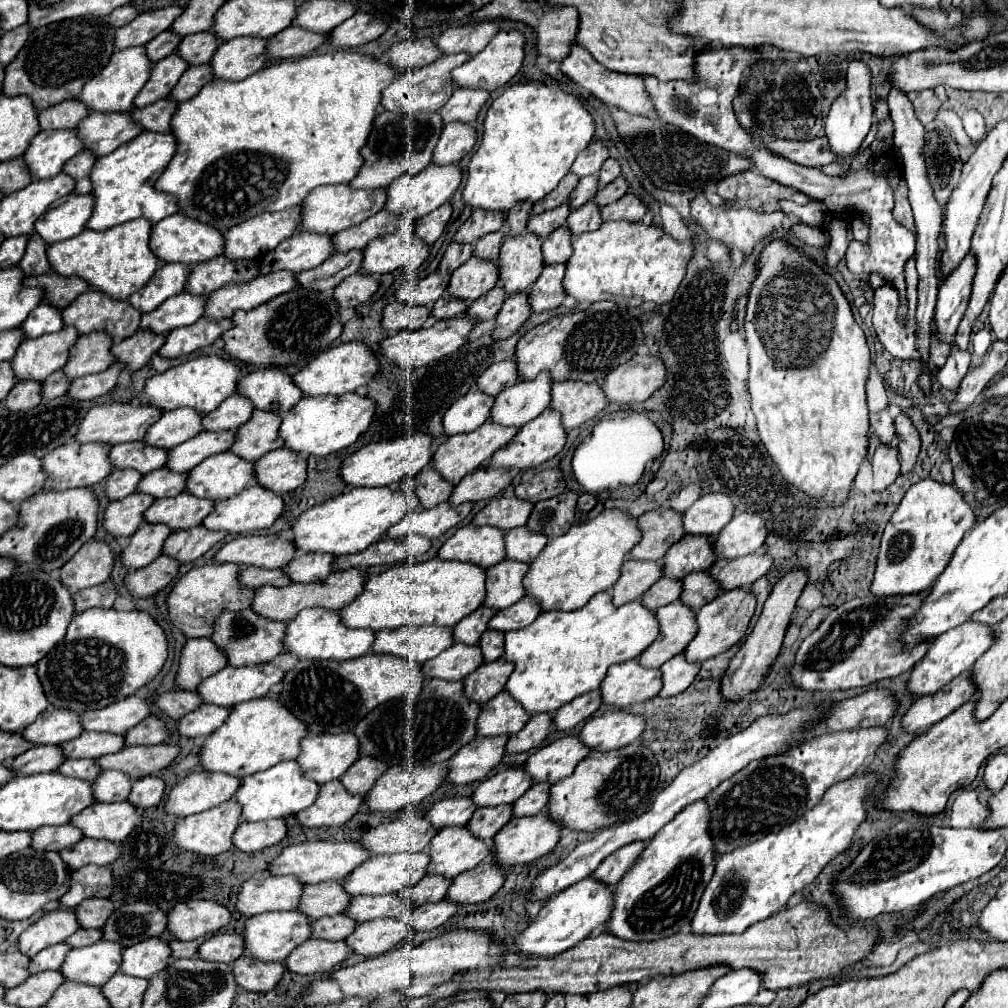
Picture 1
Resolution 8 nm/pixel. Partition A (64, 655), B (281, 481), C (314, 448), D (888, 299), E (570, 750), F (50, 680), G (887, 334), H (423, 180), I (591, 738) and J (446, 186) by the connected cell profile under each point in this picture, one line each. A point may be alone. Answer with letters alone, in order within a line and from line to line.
A F
B
C
D G
E
H J
I

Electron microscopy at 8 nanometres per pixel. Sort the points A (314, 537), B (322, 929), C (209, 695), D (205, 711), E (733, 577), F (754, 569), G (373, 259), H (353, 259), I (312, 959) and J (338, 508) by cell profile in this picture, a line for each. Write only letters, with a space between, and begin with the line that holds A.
A J
B
C
D
E F
G
H
I

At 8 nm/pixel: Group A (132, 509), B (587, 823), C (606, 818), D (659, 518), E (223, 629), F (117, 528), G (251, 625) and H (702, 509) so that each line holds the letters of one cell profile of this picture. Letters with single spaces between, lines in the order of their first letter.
A F
B C
D
E G
H

